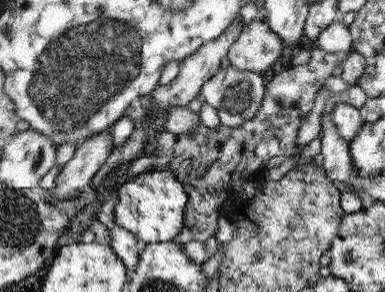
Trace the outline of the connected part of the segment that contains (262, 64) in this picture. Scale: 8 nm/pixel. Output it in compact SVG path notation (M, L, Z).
M253 20L242 28L238 38L230 46L230 65L242 71L261 73L271 69L280 58L284 47L283 37L273 30L267 20Z

